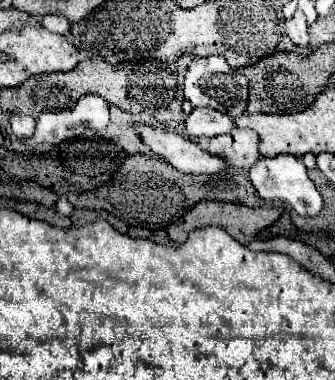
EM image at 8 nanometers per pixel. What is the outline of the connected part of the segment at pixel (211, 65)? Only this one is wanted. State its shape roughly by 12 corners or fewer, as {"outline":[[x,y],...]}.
{"outline":[[223,56],[195,58],[185,100],[231,118],[245,112],[249,84]]}

